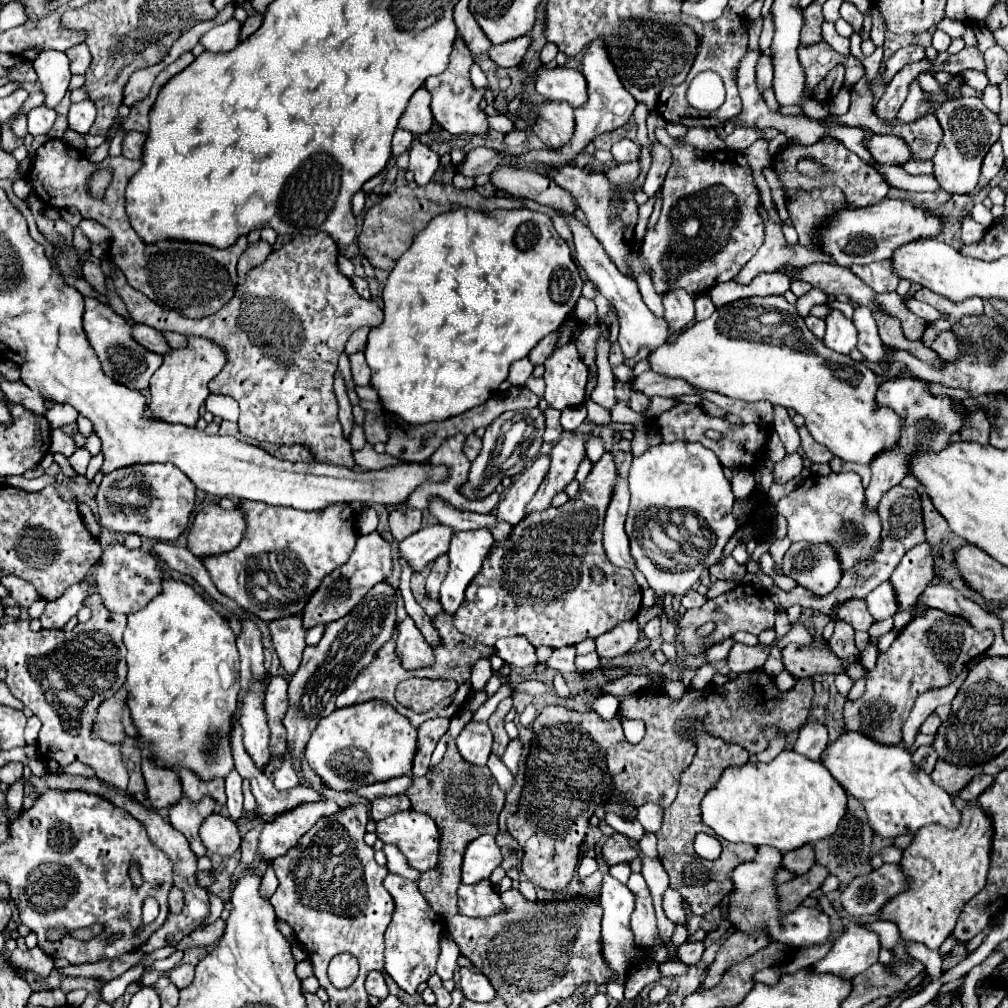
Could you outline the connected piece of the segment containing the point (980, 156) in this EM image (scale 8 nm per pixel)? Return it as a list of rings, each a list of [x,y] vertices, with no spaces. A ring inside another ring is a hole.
[[[958,98],[948,104],[942,104],[936,112],[936,118],[944,130],[944,138],[938,146],[934,162],[934,176],[938,184],[950,194],[970,194],[974,192],[980,176],[980,166],[990,150],[990,146],[1000,136],[1000,120],[992,114],[980,98]]]

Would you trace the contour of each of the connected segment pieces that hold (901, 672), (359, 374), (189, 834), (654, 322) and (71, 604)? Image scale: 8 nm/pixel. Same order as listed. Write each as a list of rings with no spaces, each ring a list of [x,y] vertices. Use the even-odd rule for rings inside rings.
[[[930,608],[924,616],[914,618],[898,634],[898,638],[892,642],[888,652],[878,656],[876,668],[872,672],[868,672],[864,696],[854,700],[854,702],[848,700],[846,706],[844,706],[846,728],[848,730],[860,730],[866,736],[872,736],[874,740],[882,740],[884,744],[898,744],[902,740],[902,724],[908,718],[916,696],[920,696],[928,690],[934,690],[934,688],[942,688],[942,686],[950,684],[952,680],[956,680],[962,666],[968,660],[974,660],[976,656],[982,656],[990,648],[990,644],[992,644],[992,632],[976,634],[974,628],[968,628],[966,620],[960,620],[958,616],[948,616],[946,612],[936,612],[934,608]]]
[[[356,352],[350,356],[350,368],[352,368],[352,380],[356,386],[368,386],[370,380],[370,368],[364,360],[364,352]]]
[[[180,800],[180,804],[174,804],[168,812],[168,822],[172,828],[182,832],[196,856],[206,856],[206,848],[202,840],[198,838],[200,824],[216,810],[214,800],[202,800],[200,804],[192,804],[190,800]]]
[[[568,216],[566,218],[572,234],[574,234],[574,246],[576,246],[576,260],[578,264],[584,268],[584,272],[588,274],[588,278],[592,282],[598,284],[598,290],[606,296],[606,300],[616,308],[618,318],[620,318],[620,334],[618,334],[618,342],[620,348],[624,352],[624,356],[634,356],[638,352],[638,348],[646,346],[650,352],[652,348],[664,344],[668,340],[668,324],[664,324],[664,318],[656,318],[650,308],[644,304],[638,286],[634,280],[630,280],[628,276],[624,276],[608,258],[608,254],[604,252],[604,248],[600,248],[600,242],[596,240],[596,236],[590,232],[588,226],[584,226],[576,216]]]
[[[78,582],[78,584],[72,584],[58,600],[54,602],[48,602],[42,616],[40,616],[40,622],[42,622],[42,628],[64,628],[64,624],[78,614],[78,610],[82,608],[82,602],[84,598],[88,596],[88,588],[92,584],[88,582]]]

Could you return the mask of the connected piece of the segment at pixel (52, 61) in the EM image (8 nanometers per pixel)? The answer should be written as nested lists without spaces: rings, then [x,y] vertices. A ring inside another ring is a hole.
[[[42,50],[34,60],[34,70],[38,74],[38,82],[46,94],[46,104],[54,108],[66,94],[70,84],[70,68],[68,58],[60,50]]]

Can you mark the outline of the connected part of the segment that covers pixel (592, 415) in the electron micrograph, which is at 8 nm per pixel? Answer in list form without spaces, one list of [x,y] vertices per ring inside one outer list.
[[[591,399],[585,400],[584,406],[587,409],[587,418],[590,418],[592,422],[596,422],[596,424],[610,424],[612,422],[610,414]]]

